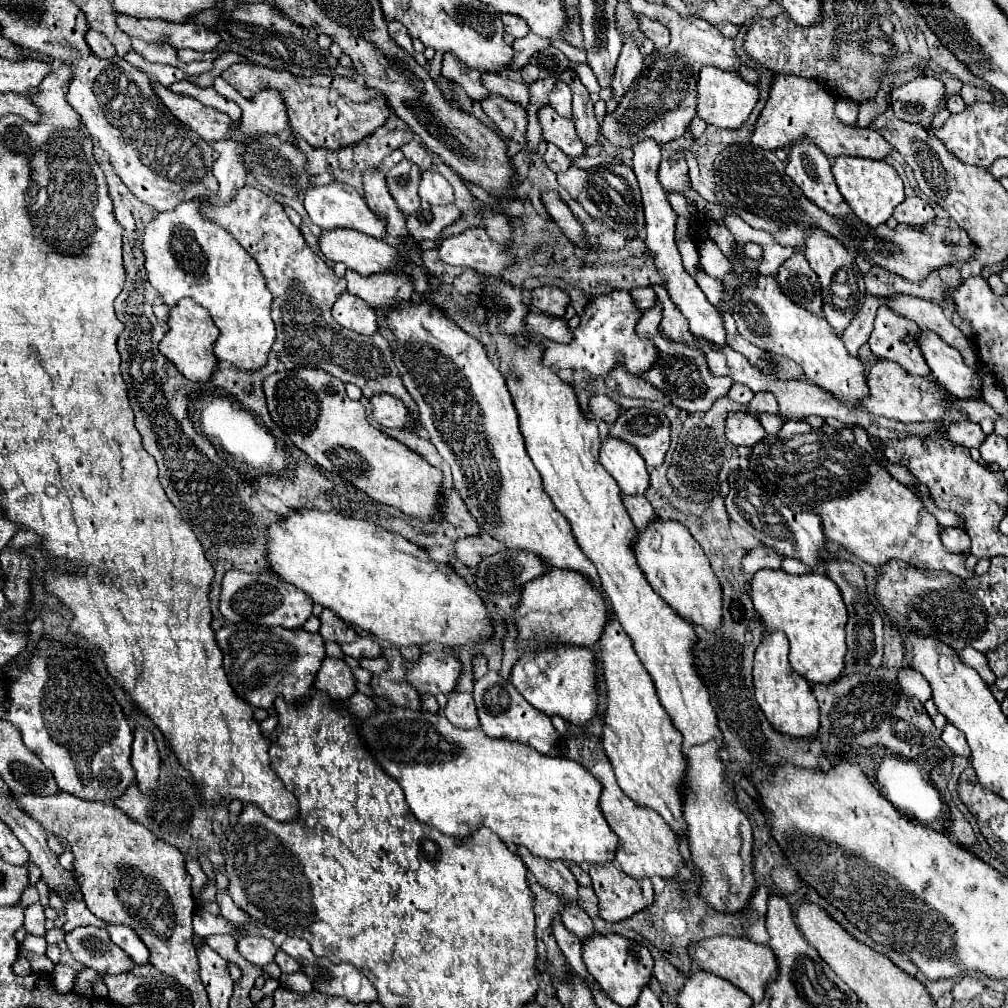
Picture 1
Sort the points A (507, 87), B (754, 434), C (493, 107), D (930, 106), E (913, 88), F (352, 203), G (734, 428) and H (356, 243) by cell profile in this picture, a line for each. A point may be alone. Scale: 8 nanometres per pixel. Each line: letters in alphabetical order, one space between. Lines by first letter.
A
B G
C
D E
F
H

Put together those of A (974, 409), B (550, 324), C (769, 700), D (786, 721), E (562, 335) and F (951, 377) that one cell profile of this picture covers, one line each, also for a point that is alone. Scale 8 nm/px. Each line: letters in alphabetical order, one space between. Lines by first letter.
A
B E
C D
F

